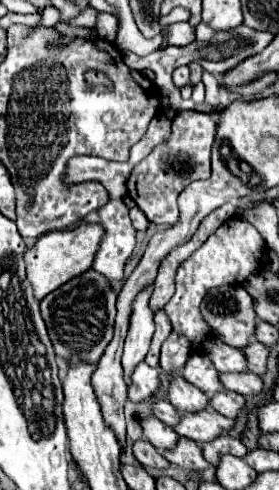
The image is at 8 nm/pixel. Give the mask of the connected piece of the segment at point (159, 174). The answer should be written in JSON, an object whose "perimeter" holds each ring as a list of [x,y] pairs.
{"perimeter":[[[184,110],[178,112],[172,120],[172,136],[168,142],[156,146],[138,166],[134,166],[126,186],[130,198],[136,202],[136,206],[146,214],[146,218],[154,224],[176,224],[180,218],[178,210],[178,194],[194,180],[208,178],[212,174],[210,168],[210,148],[214,142],[216,122],[212,116],[196,112],[196,110]]]}

